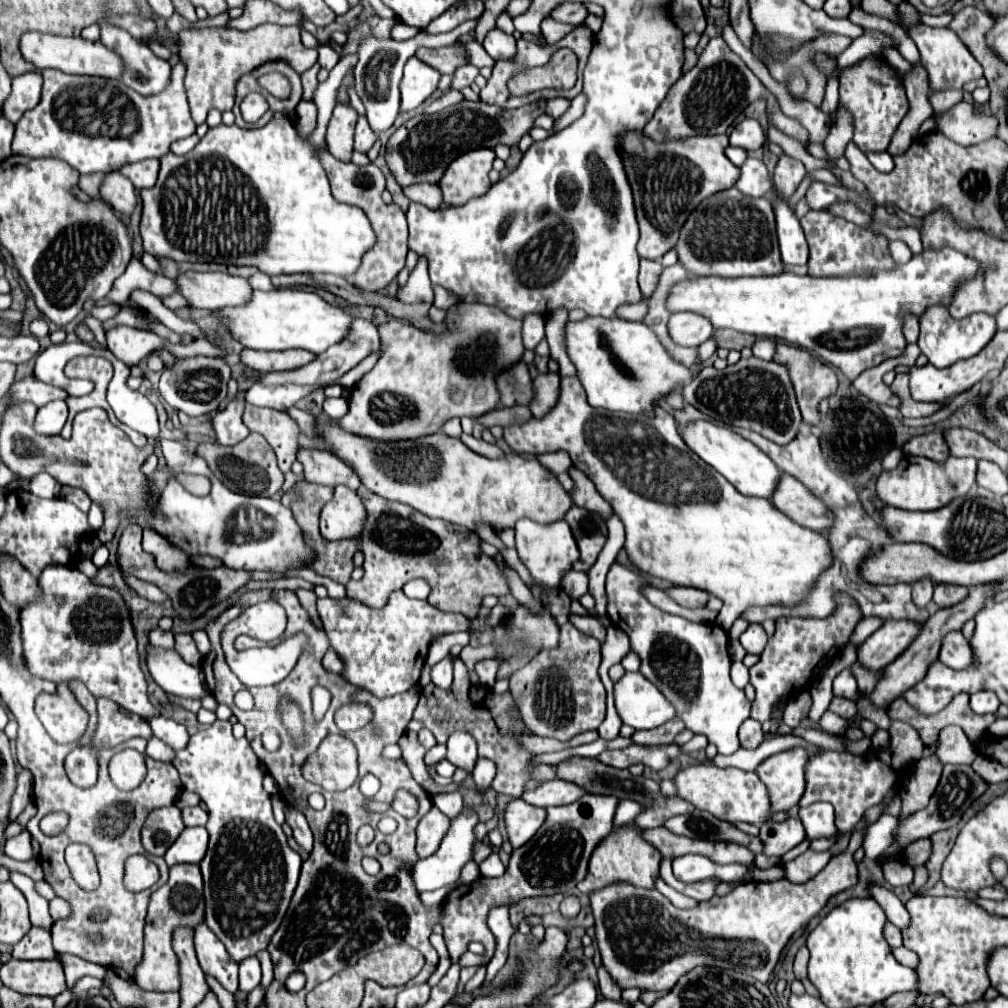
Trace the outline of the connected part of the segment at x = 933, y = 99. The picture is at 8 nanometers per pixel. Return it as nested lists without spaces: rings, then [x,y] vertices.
[[[945,90],[945,92],[929,94],[929,102],[931,102],[935,114],[945,114],[961,100],[963,100],[963,90]]]

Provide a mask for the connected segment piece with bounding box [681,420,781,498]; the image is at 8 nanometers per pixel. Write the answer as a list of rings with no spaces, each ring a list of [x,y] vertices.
[[[693,420],[683,426],[681,438],[703,462],[713,466],[721,476],[725,476],[741,494],[771,498],[771,494],[775,492],[781,476],[779,468],[769,460],[769,456],[763,450],[759,450],[753,442],[741,438],[733,430],[717,426],[709,420]]]

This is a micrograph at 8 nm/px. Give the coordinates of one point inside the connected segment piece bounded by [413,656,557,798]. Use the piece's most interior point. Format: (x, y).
(475, 709)

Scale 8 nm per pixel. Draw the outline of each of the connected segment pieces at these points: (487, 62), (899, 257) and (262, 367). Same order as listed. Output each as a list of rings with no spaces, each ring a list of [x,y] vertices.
[[[471,40],[467,44],[467,48],[469,48],[469,54],[471,54],[471,64],[473,66],[477,66],[477,68],[483,68],[483,66],[493,68],[495,66],[495,60],[485,52],[485,48],[477,40]]]
[[[901,240],[891,242],[891,244],[889,244],[889,250],[891,250],[891,256],[893,256],[895,262],[907,262],[907,260],[913,256],[911,250],[907,248],[907,244],[901,242]]]
[[[241,350],[241,362],[247,368],[253,368],[257,372],[277,372],[277,370],[293,370],[307,362],[311,362],[315,356],[307,350],[281,350],[281,352],[259,352],[259,350]]]

